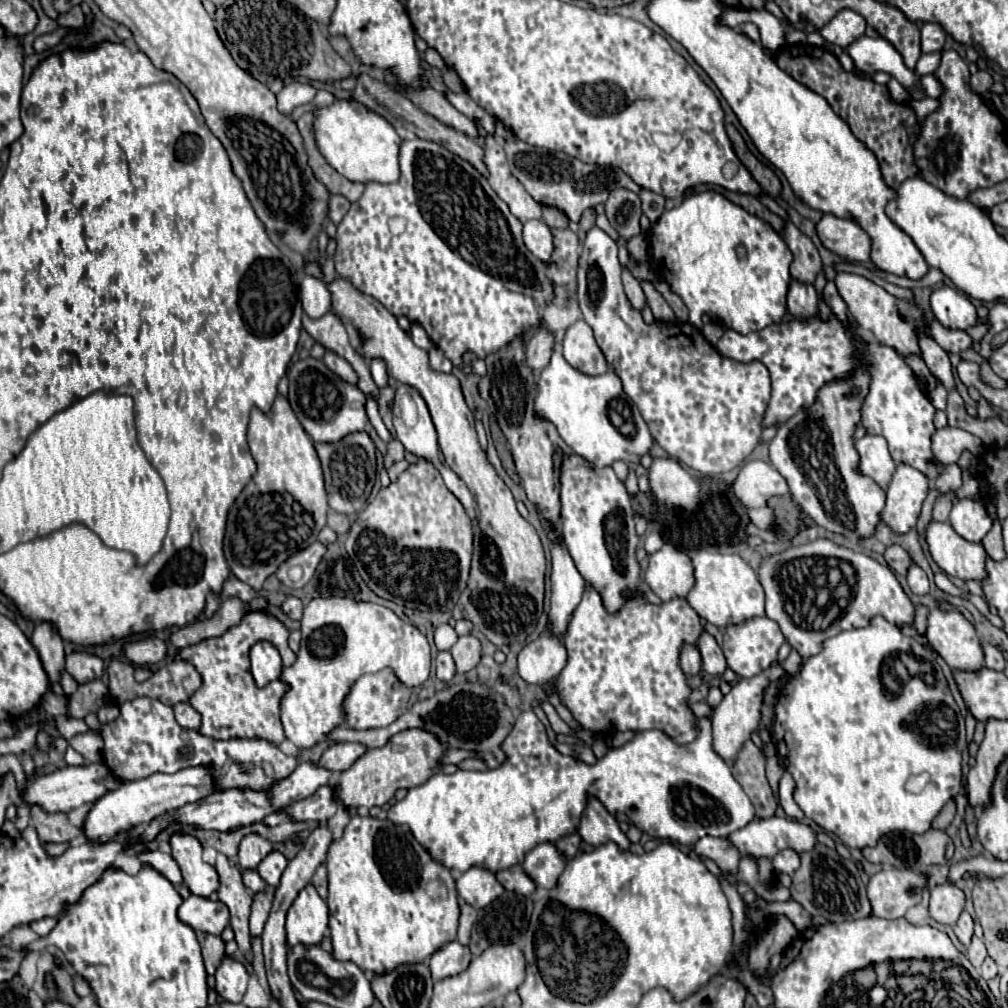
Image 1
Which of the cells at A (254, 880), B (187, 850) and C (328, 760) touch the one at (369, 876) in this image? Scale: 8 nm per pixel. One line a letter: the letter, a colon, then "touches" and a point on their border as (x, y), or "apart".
A: apart
B: apart
C: apart

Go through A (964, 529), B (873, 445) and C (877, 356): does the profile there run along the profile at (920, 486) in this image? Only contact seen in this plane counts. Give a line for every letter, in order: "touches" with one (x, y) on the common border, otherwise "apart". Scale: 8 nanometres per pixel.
A: apart
B: touches (892, 475)
C: touches (916, 468)

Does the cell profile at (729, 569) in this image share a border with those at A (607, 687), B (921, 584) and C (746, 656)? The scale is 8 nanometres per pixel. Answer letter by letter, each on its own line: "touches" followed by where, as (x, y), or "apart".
A: touches (692, 608)
B: apart
C: touches (745, 622)

